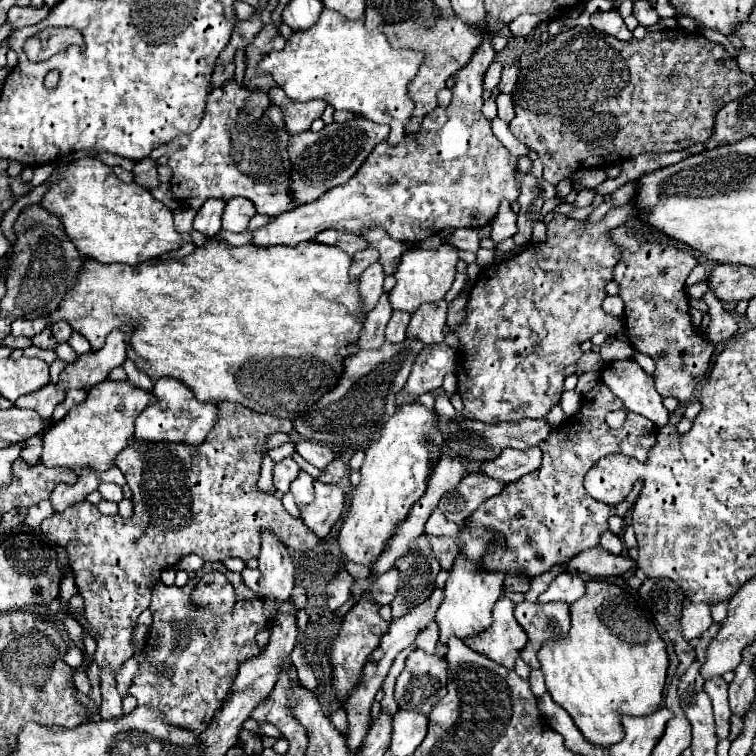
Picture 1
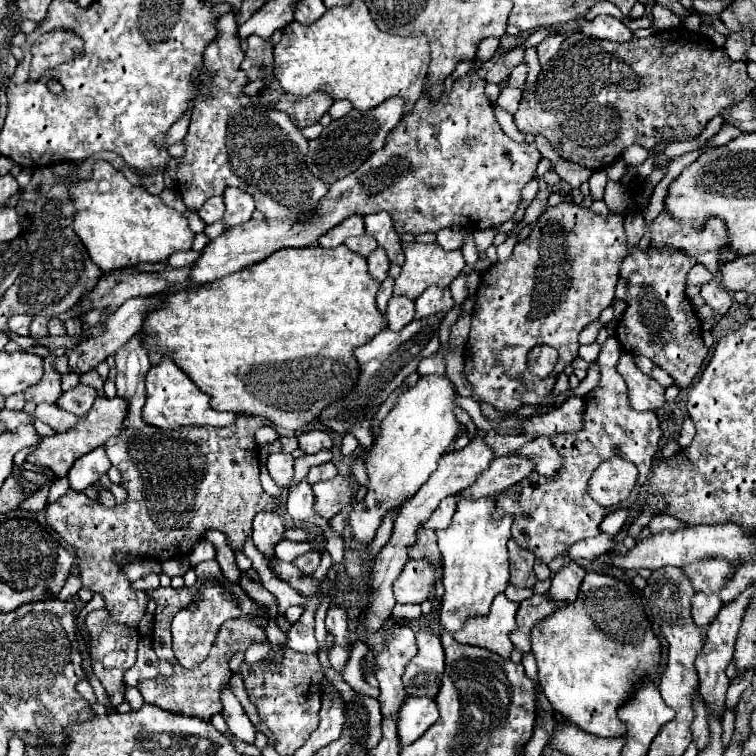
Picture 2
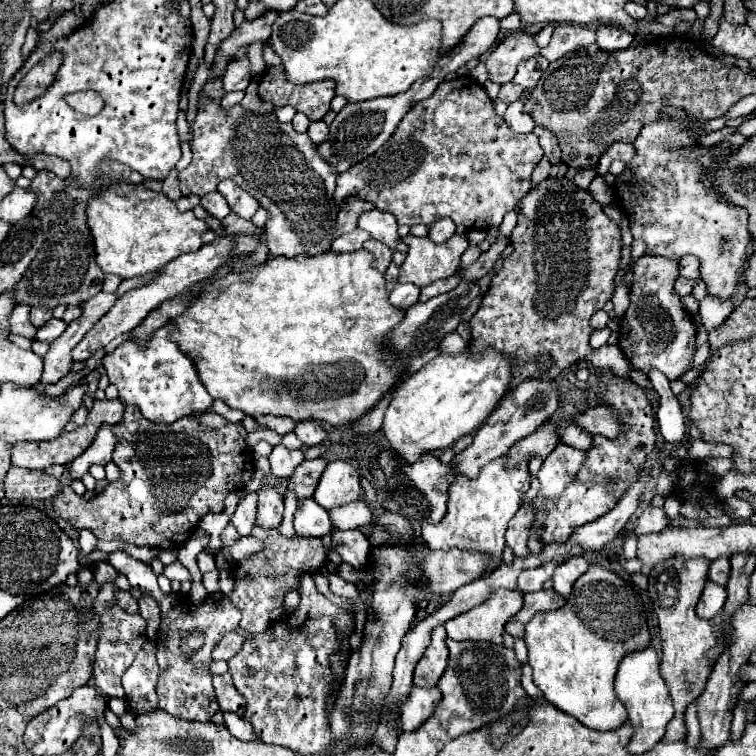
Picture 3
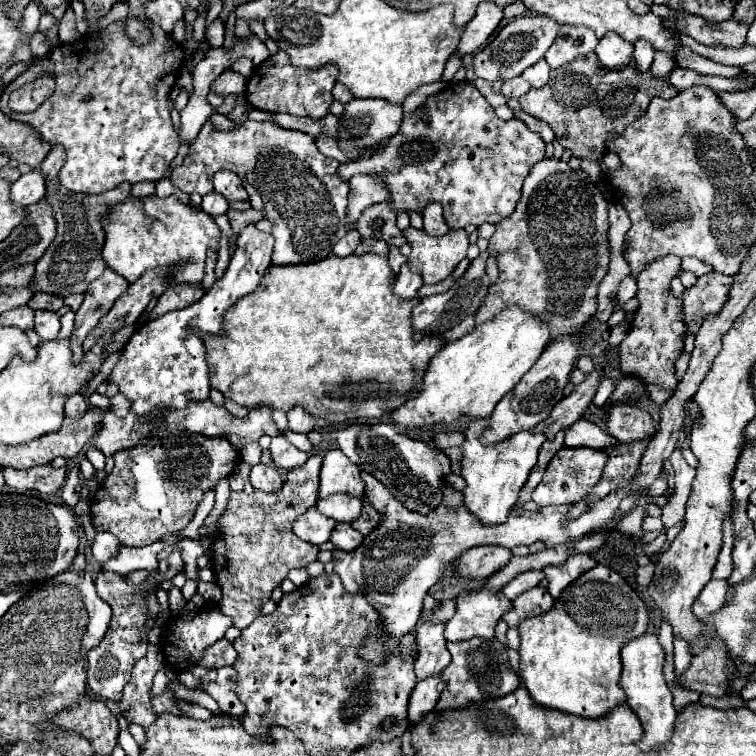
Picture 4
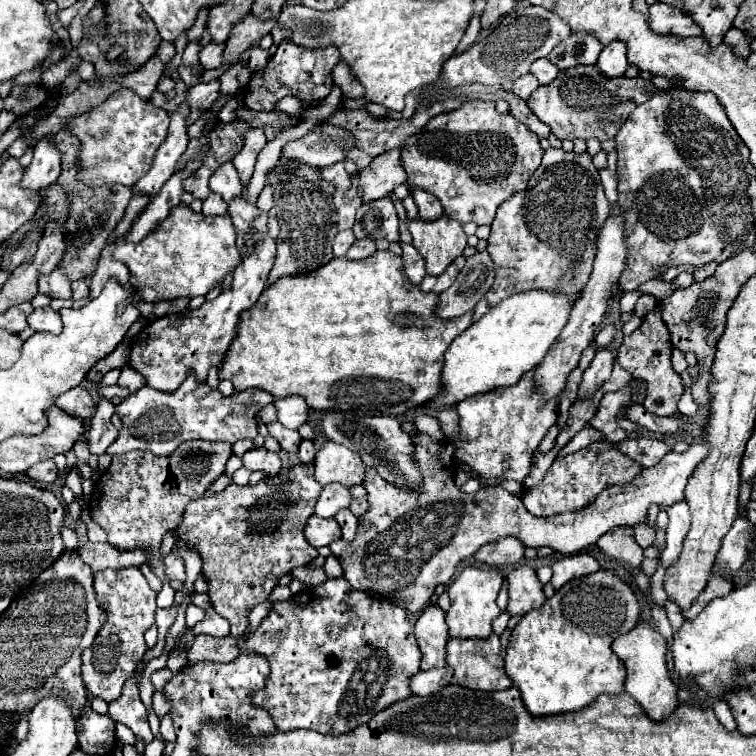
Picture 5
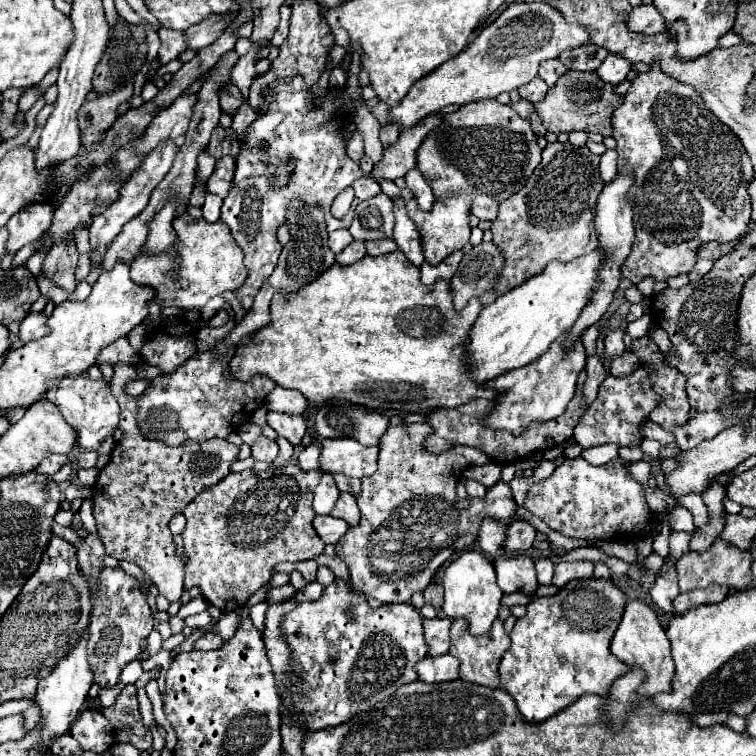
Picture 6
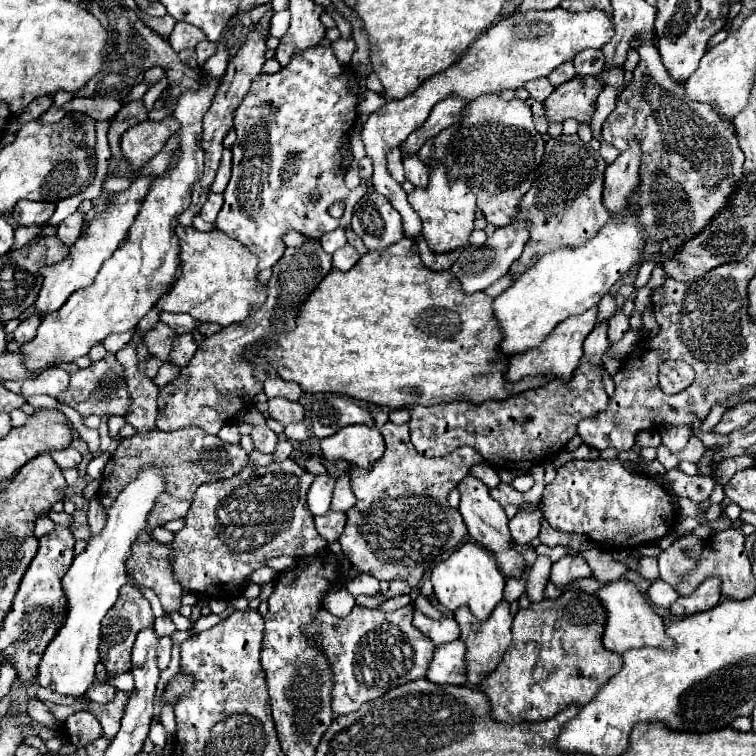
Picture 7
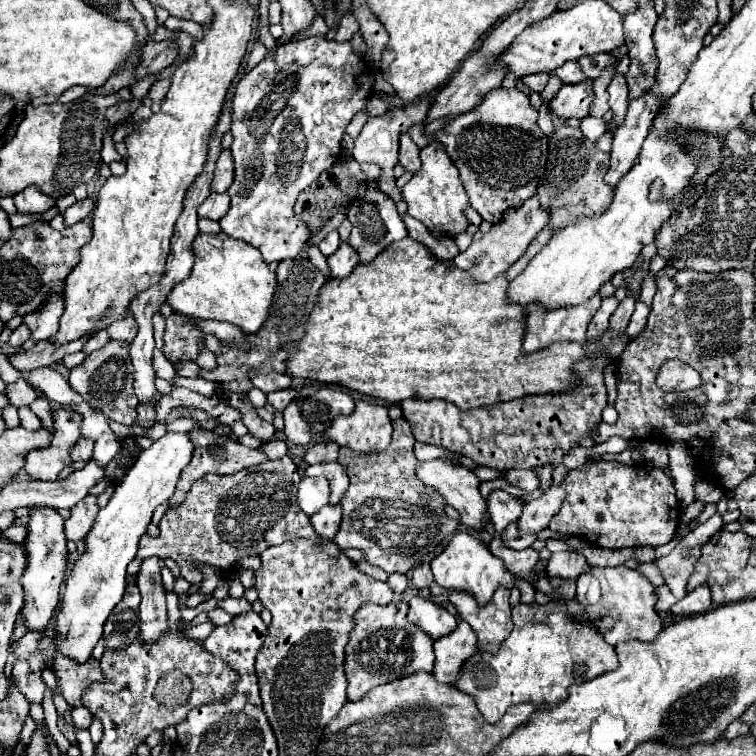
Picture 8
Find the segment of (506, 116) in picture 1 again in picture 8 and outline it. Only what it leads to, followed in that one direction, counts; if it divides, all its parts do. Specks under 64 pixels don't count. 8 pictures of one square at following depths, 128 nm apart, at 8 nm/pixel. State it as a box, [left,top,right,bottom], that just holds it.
[522,72,548,92]

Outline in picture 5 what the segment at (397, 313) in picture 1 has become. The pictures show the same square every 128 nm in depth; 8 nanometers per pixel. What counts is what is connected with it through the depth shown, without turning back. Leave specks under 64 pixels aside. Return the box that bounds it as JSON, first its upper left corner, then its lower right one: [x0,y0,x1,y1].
[400,242,426,284]

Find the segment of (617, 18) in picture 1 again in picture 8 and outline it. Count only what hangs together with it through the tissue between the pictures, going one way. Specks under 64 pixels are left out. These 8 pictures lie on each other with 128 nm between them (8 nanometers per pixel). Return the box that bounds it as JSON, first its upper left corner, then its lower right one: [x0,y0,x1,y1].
[608,74,628,126]

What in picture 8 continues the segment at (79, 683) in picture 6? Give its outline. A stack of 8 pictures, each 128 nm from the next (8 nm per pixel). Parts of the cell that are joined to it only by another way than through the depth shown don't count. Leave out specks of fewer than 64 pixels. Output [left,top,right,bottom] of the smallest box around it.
[56,432,194,662]

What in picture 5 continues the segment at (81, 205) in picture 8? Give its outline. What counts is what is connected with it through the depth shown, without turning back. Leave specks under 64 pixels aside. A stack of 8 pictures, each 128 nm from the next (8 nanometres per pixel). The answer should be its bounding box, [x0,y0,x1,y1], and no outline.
[38,268,72,298]

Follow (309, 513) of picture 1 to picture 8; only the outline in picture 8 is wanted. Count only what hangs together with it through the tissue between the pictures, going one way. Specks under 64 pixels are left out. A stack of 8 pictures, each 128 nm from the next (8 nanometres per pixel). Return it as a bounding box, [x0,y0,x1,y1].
[324,400,392,452]

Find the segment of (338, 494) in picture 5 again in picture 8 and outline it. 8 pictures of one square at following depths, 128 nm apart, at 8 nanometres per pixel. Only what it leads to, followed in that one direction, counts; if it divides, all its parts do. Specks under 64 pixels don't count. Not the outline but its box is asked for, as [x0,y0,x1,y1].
[296,478,328,516]

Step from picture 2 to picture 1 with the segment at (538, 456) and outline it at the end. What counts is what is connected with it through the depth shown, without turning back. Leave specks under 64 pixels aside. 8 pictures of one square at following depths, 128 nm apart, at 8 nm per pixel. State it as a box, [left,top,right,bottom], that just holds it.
[482,446,542,482]

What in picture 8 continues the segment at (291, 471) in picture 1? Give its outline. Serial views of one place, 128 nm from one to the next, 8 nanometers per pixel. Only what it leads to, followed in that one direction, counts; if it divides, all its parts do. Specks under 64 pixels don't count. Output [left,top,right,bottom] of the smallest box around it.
[266,388,298,412]

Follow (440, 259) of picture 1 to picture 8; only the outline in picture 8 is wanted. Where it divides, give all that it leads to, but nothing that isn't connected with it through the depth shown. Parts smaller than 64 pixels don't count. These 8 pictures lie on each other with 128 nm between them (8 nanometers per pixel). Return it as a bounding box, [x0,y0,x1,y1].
[400,140,468,236]

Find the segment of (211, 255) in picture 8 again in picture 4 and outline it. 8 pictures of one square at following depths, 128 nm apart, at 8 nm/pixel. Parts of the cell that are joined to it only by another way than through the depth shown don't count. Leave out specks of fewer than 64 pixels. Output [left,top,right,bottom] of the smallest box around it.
[102,194,222,286]

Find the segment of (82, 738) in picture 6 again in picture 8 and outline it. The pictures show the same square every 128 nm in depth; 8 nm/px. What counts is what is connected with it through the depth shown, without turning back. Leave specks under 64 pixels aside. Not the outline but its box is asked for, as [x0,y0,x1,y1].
[72,706,92,728]

